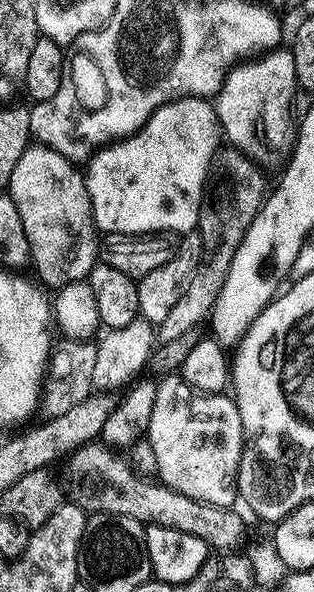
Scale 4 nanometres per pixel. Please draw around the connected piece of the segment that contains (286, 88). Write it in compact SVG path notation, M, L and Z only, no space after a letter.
M291 50L269 51L236 64L214 96L214 110L223 138L229 139L237 152L251 155L261 165L283 160L294 146L292 94L295 91L298 84Z

